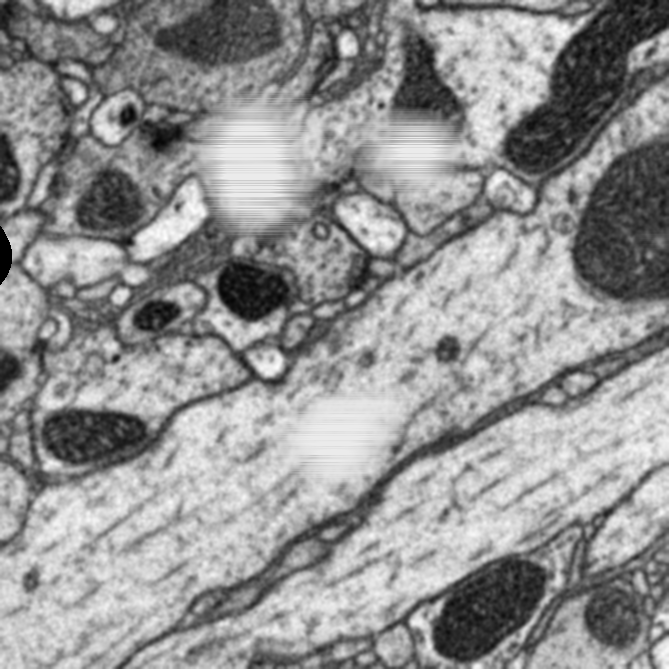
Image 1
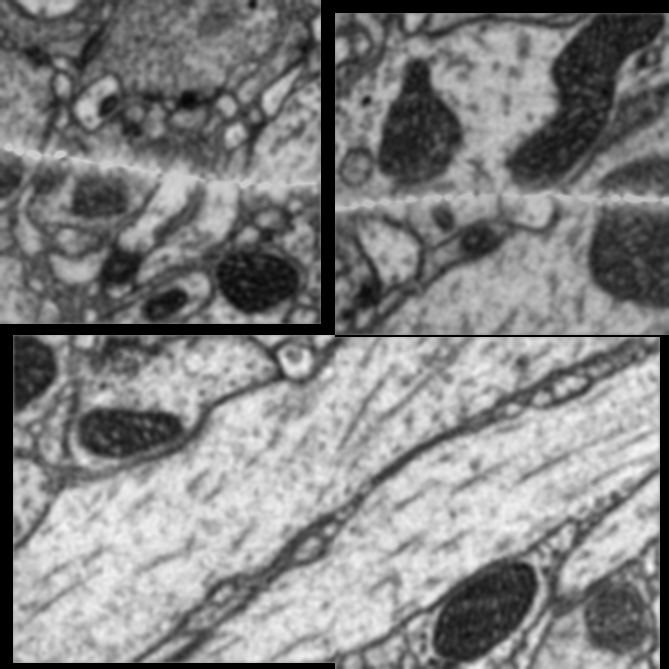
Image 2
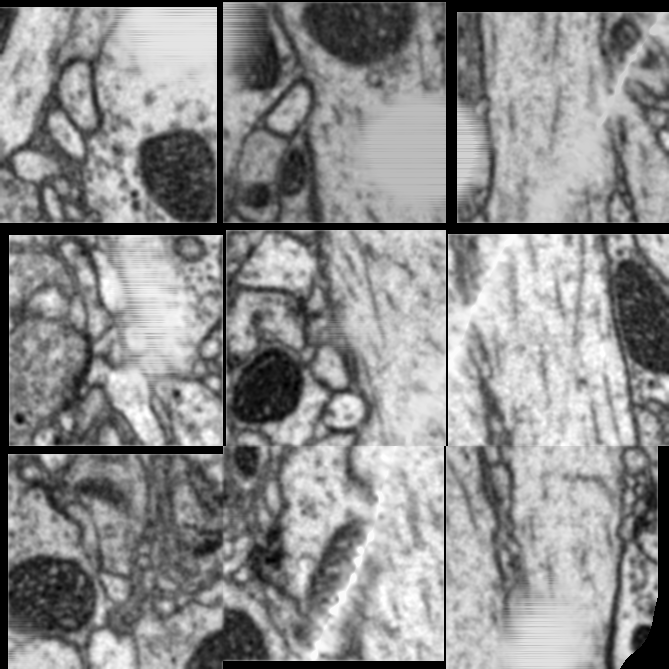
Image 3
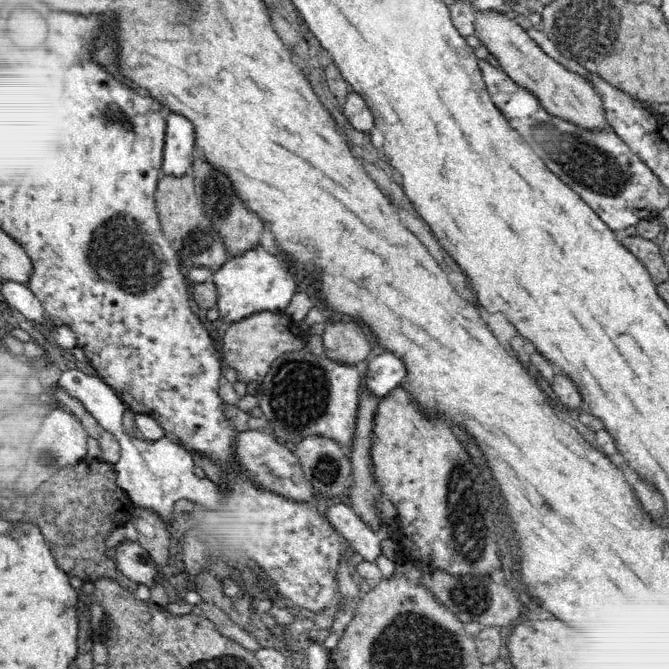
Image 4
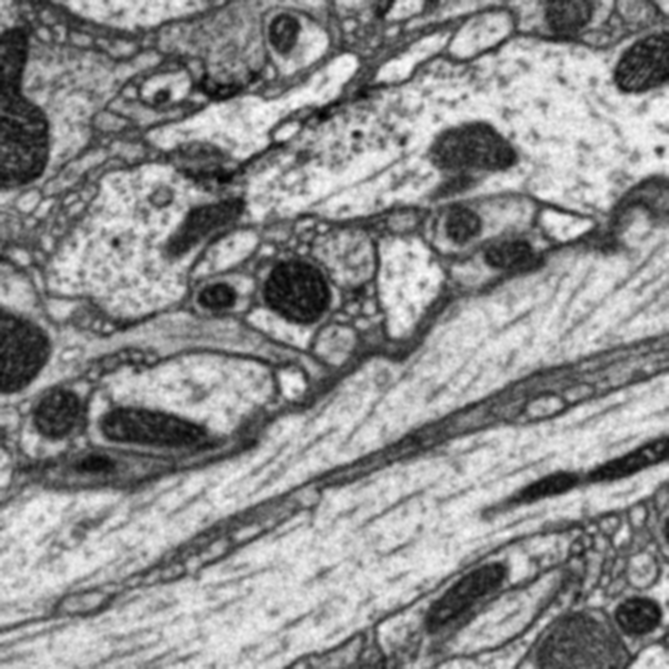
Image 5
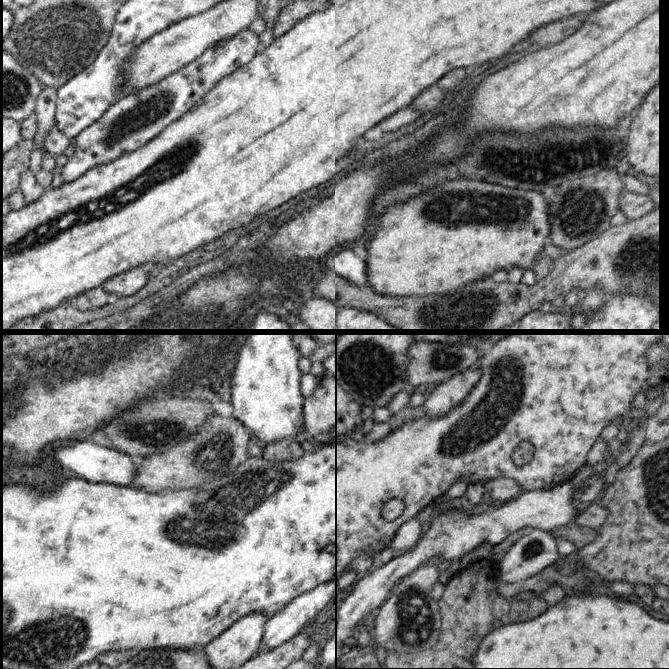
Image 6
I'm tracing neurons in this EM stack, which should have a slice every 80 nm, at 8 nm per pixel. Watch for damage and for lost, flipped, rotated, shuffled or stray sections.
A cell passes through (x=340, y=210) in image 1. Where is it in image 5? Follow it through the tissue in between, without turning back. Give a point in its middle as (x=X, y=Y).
(x=409, y=278)

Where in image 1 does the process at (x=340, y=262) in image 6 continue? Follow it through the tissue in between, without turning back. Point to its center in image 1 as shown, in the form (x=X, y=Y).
(x=268, y=361)

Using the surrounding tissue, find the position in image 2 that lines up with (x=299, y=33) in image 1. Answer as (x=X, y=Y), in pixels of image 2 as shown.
(x=276, y=21)

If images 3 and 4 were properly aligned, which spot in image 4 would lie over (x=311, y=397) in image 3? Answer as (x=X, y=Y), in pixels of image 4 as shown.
(x=341, y=389)

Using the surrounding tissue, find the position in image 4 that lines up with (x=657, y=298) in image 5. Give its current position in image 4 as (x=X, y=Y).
(x=228, y=27)

